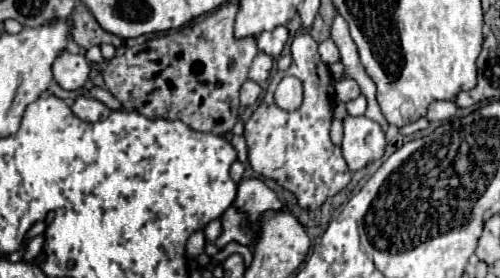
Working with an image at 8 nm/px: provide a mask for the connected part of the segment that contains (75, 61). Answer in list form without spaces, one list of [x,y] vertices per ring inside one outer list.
[[[63,50],[53,62],[53,78],[65,90],[83,88],[89,78],[89,62],[81,54],[71,54]]]

